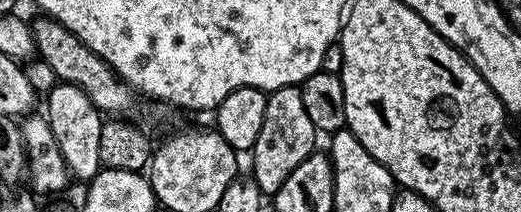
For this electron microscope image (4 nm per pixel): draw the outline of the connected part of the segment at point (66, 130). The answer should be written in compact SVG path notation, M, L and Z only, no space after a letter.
M56 82L51 91L46 92L47 111L45 118L51 126L53 137L60 146L61 155L65 159L70 174L77 180L90 181L103 167L100 154L101 129L104 123L104 116L89 101L87 94L72 83Z

